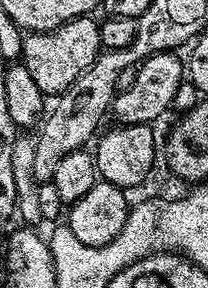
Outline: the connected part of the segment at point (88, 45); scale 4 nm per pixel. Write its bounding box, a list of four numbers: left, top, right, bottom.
[20,17,104,96]

